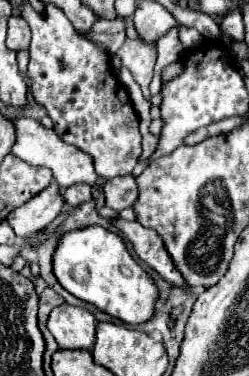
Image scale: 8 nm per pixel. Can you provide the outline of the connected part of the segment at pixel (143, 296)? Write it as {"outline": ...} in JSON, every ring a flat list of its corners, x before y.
{"outline":[[88,226,64,234,54,254,54,274,72,296,94,304,98,310,122,322,136,326,154,316,154,306,158,300,154,280,130,256,124,240,102,226]]}

